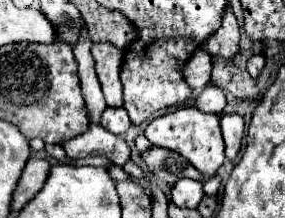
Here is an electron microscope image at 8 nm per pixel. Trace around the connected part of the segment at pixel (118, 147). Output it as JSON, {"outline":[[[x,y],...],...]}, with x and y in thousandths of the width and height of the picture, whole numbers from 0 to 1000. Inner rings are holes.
{"outline":[[[319,564],[312,592],[214,665],[242,729],[284,729],[312,711],[368,711],[404,757],[432,757],[453,739],[453,674],[432,628],[368,601],[354,573]]]}

